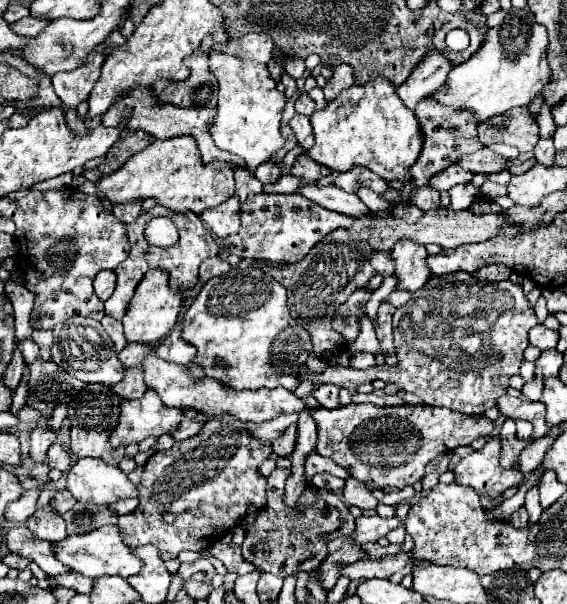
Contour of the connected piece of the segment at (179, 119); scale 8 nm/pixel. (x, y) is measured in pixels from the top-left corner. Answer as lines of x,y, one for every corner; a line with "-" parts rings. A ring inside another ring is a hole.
138,87
134,89
134,93
130,91
128,97
114,105
110,111
106,111
102,115
102,125
106,127
118,127
122,121
130,127
130,129
142,129
150,135
154,135
156,139
172,139
172,137
182,137
182,135
190,135
196,139
198,143
198,149
202,153
202,159
208,163
208,161
230,161
234,165
242,165
242,159
226,153
226,151
220,151
210,133
208,133
208,119
214,117
214,109
182,109
182,107
174,107
174,105
158,105
156,101
150,101
150,89
148,87

